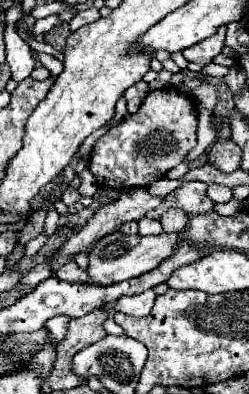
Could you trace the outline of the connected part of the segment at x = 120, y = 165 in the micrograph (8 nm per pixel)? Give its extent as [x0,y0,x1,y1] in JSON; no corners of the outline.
[90,87,196,191]

